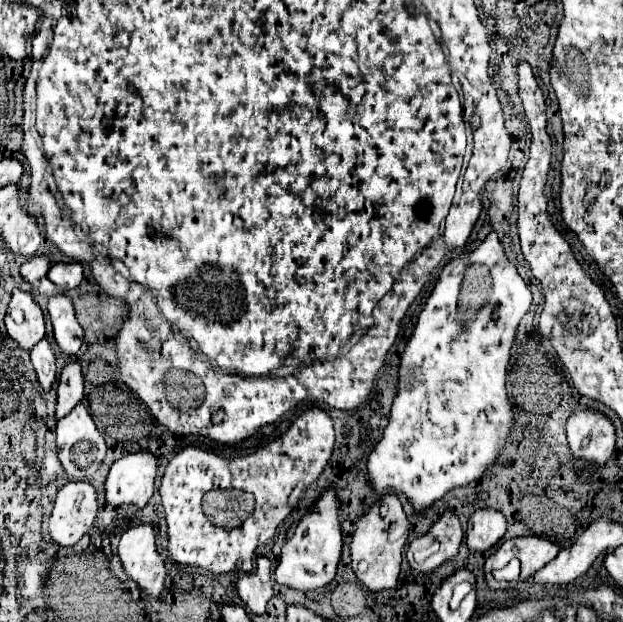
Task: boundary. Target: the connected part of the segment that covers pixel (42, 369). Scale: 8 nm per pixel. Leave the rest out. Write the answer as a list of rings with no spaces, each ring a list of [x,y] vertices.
[[[43,338],[31,348],[31,360],[33,360],[33,366],[37,370],[43,390],[51,390],[51,384],[57,378],[57,366],[55,366],[55,352],[47,338]]]

